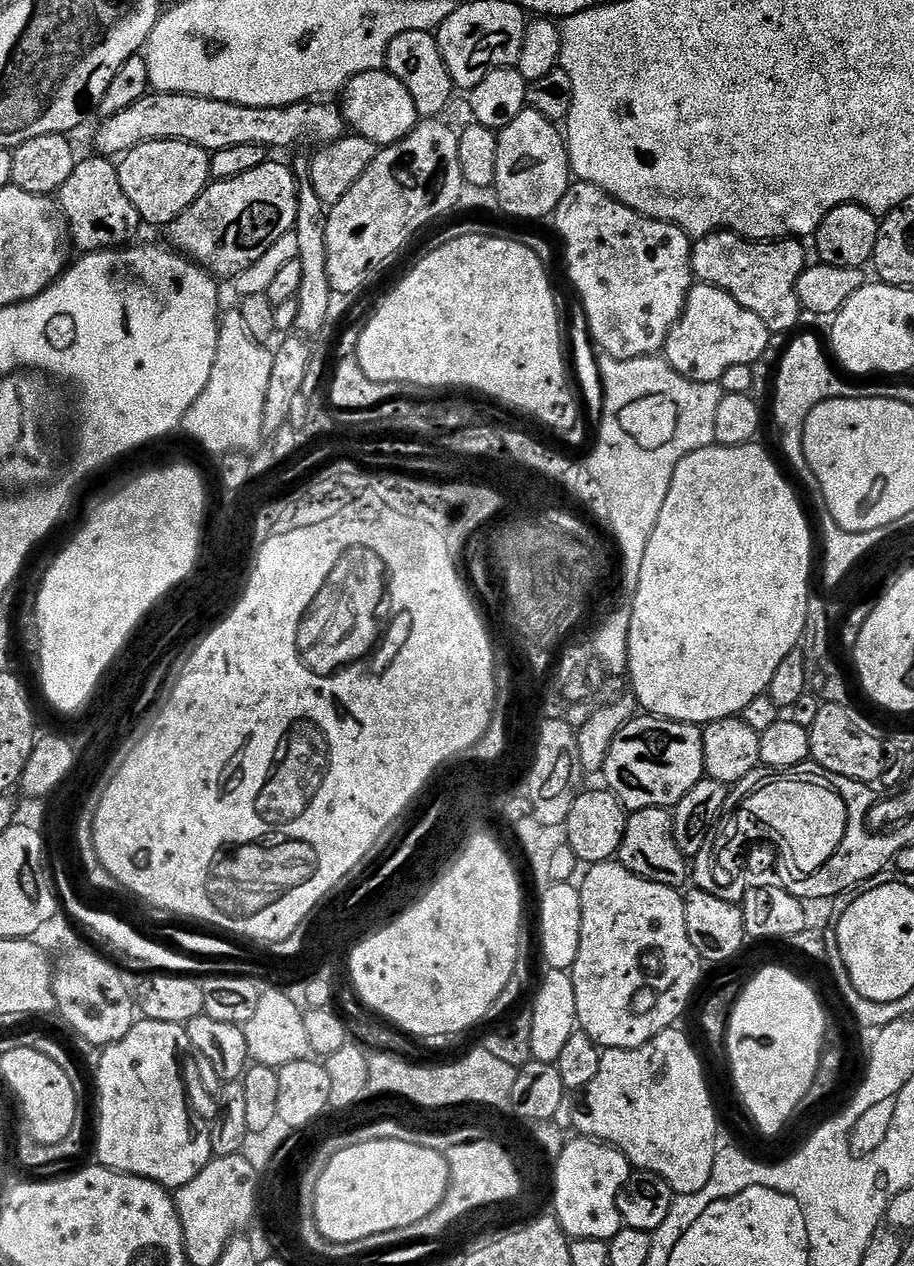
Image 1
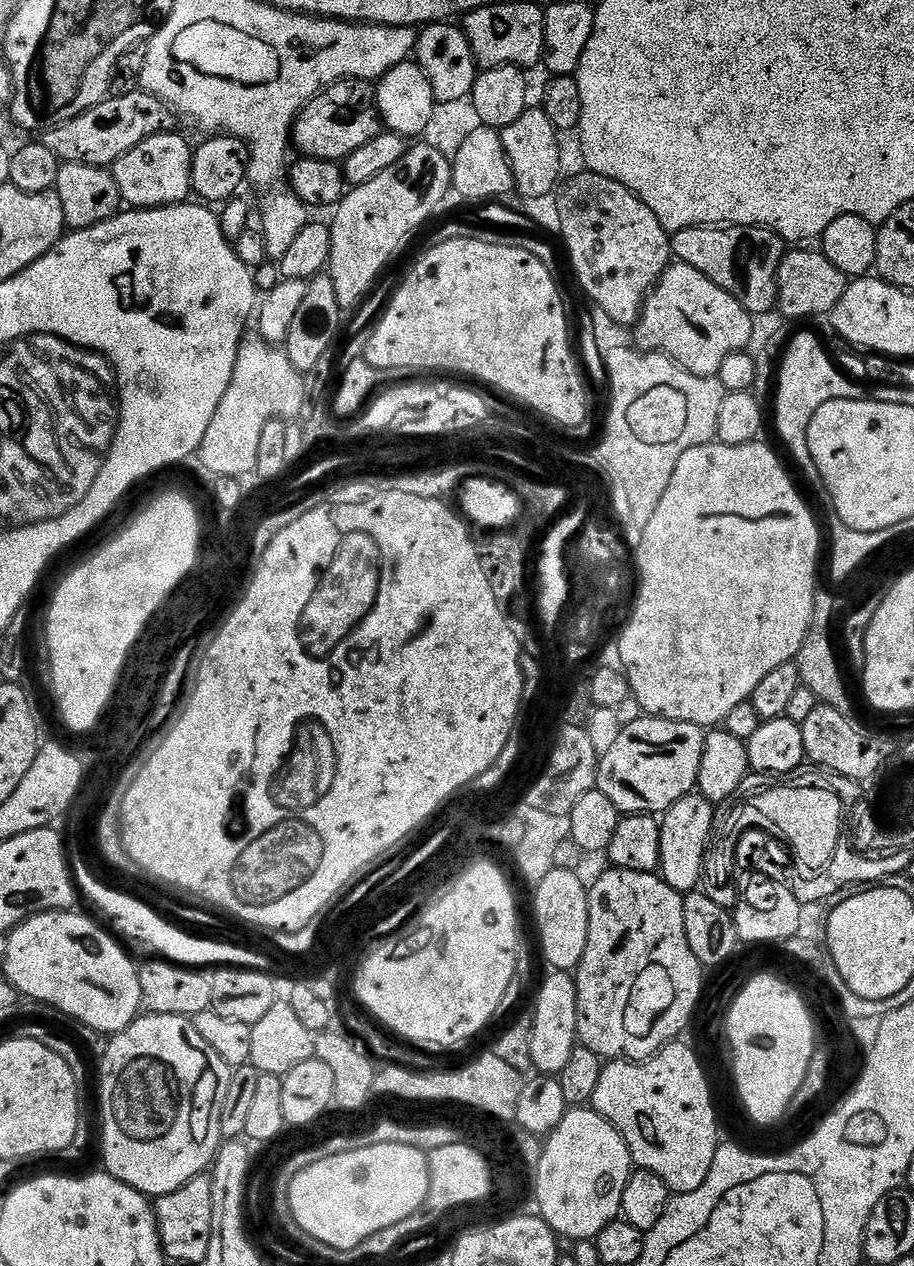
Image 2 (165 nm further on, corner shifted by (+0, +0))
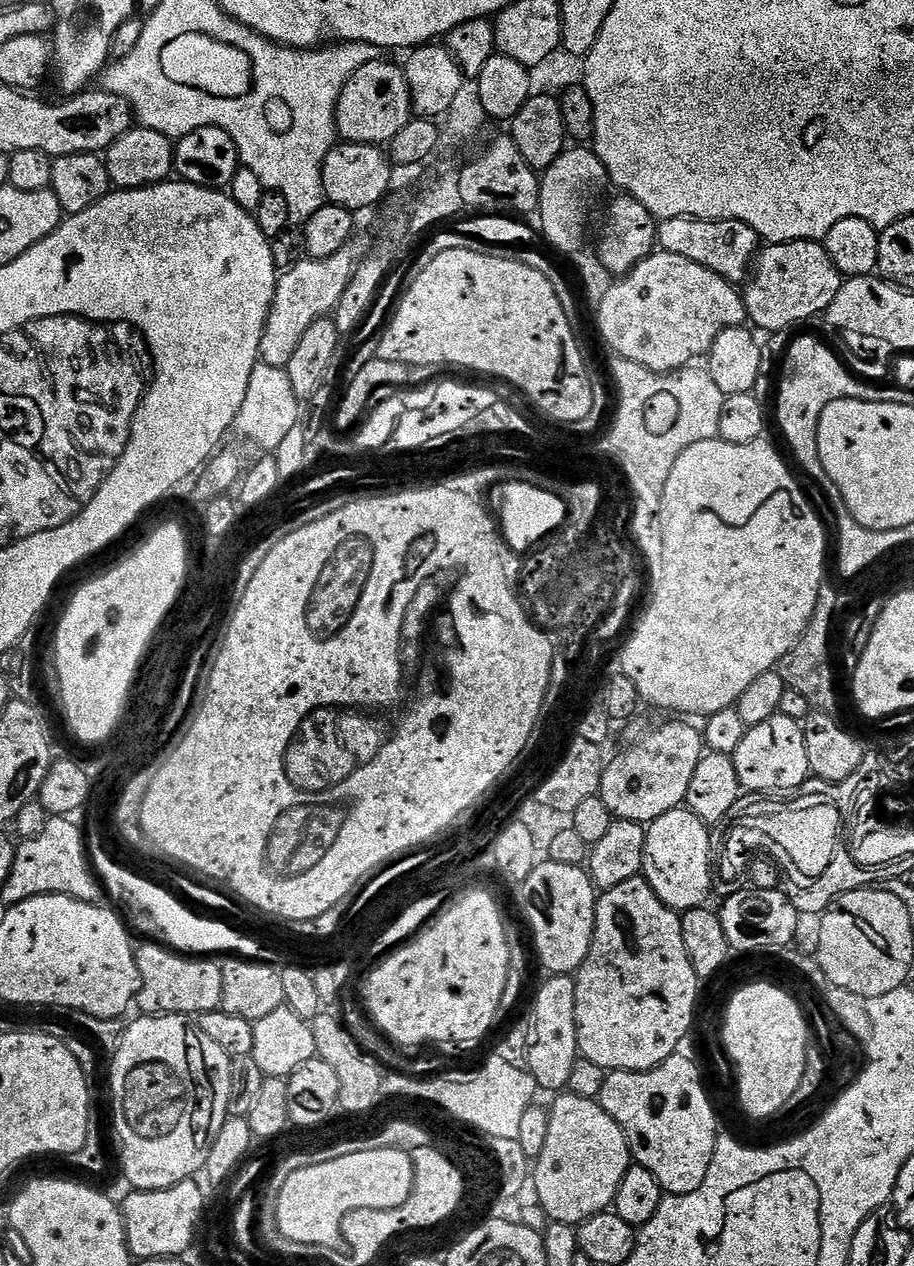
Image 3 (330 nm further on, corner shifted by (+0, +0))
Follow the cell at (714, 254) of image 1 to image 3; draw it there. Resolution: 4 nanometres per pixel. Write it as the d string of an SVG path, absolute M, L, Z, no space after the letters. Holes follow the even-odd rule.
M693 216L670 218L659 221L656 230L656 242L659 251L670 254L682 254L706 270L714 270L731 284L740 286L749 279L754 268L754 261L761 251L762 241L758 233L737 220L699 220Z

